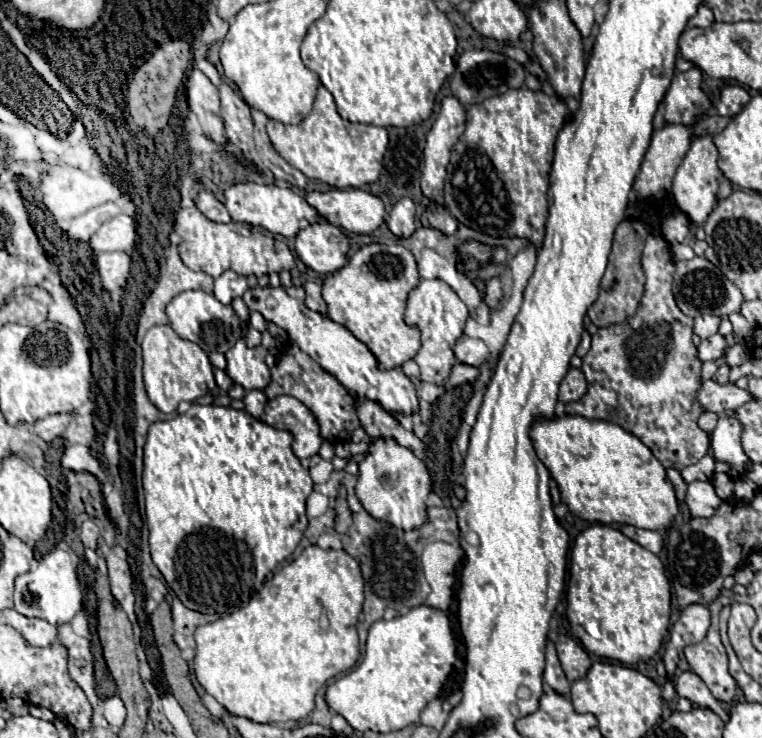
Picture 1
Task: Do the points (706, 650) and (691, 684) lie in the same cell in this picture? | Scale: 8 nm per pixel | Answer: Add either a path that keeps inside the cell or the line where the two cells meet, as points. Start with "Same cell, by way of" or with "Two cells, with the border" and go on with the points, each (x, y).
Two cells, with the border (690, 671), (700, 676), (704, 684), (710, 689), (712, 696), (725, 706)

